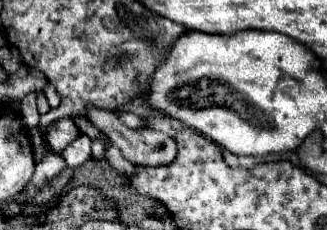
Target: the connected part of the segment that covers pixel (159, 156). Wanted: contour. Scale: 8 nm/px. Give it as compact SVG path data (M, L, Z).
M88 107L86 117L134 165L166 165L176 157L176 143L160 131L130 129L116 113L96 107Z

